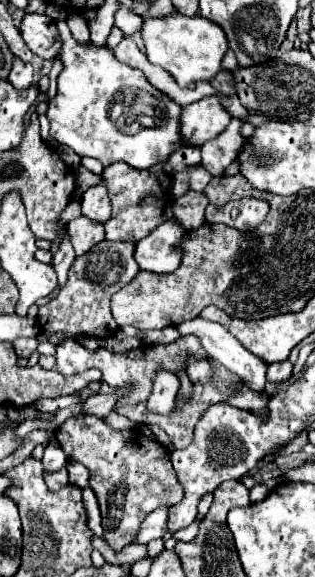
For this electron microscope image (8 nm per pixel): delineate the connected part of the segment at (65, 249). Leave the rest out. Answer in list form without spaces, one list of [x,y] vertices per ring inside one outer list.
[[[64,227],[64,231],[62,231],[62,241],[60,241],[60,245],[58,245],[58,253],[54,255],[54,261],[52,261],[52,267],[54,267],[54,271],[58,273],[58,283],[60,285],[64,285],[66,283],[66,273],[68,273],[68,269],[70,269],[70,265],[72,265],[72,261],[74,261],[74,249],[70,247],[70,235],[66,235],[66,227]]]

